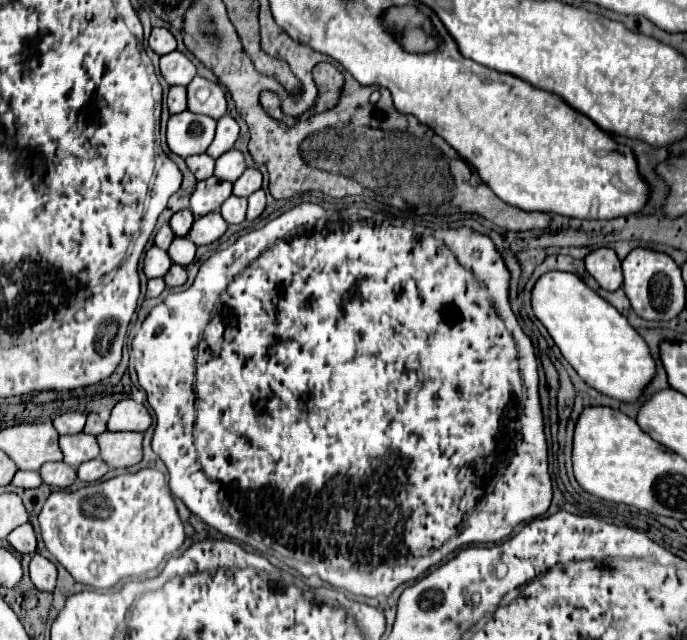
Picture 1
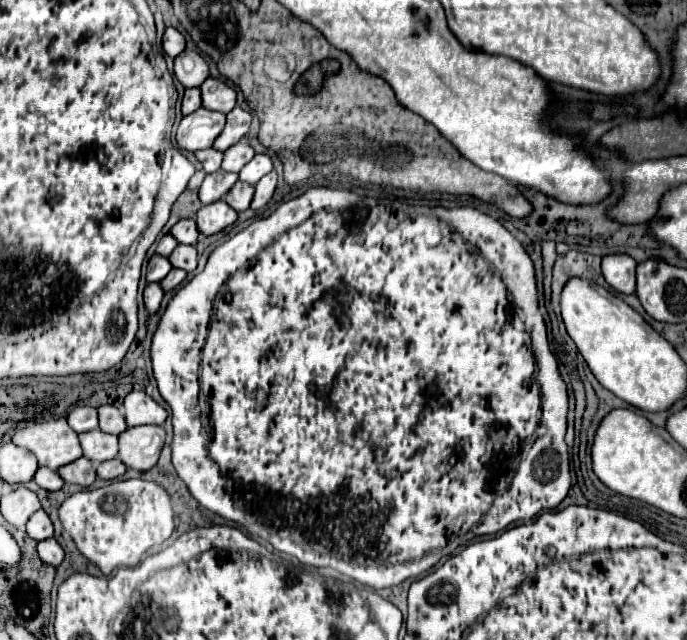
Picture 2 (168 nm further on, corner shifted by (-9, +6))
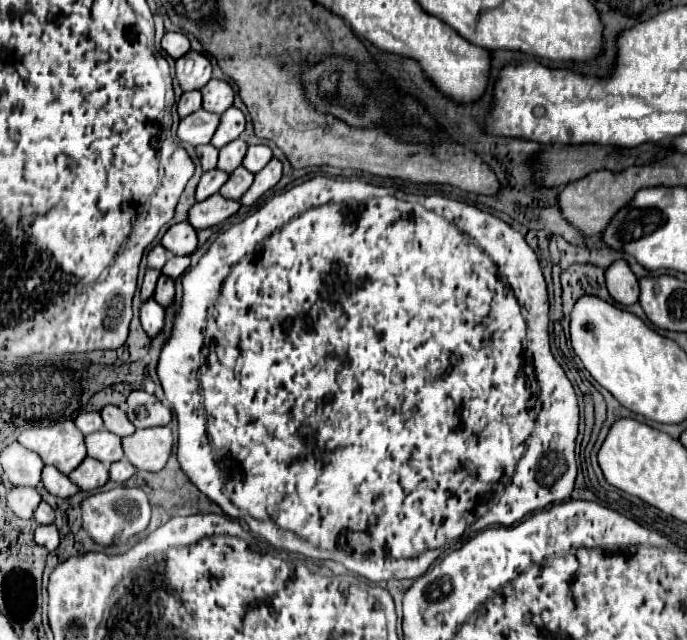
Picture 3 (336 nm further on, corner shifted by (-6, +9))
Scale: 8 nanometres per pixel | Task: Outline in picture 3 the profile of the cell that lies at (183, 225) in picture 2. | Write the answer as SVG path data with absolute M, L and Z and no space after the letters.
M187 221L175 223L175 225L171 225L167 229L161 243L173 255L191 255L195 251L195 247L197 247L197 231Z

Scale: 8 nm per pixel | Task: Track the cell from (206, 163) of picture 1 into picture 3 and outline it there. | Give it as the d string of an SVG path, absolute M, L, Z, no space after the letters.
M197 145L195 151L197 151L197 157L201 161L203 171L209 171L209 169L217 167L217 153L219 151L213 145Z

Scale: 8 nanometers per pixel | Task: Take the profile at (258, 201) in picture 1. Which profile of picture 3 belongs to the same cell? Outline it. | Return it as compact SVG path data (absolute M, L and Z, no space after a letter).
M273 157L273 159L255 175L253 187L241 197L241 205L253 205L259 197L263 197L263 193L267 193L271 187L275 187L279 179L281 179L281 161Z

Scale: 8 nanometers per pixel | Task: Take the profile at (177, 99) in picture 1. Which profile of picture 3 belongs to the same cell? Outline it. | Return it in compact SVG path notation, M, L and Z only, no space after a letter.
M187 91L181 95L179 103L177 103L177 113L179 117L187 117L191 113L195 113L197 109L201 109L201 93L199 91Z

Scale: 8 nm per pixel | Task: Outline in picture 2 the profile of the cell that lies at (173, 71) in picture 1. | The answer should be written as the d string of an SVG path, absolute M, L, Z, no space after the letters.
M184 50L180 56L174 58L174 76L184 88L198 88L210 76L208 62L202 54Z

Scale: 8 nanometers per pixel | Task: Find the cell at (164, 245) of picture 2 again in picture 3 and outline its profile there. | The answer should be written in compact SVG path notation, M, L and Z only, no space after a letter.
M157 243L149 253L147 253L147 265L153 269L163 269L167 261L167 249L161 247L161 243Z

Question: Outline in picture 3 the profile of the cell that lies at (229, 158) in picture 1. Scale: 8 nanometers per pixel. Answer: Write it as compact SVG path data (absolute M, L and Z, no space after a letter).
M235 139L235 141L231 141L229 145L221 147L221 149L219 149L217 169L225 171L225 173L233 173L233 171L241 165L241 161L243 161L243 157L245 157L245 153L247 153L247 147L249 147L249 145L247 145L243 139Z

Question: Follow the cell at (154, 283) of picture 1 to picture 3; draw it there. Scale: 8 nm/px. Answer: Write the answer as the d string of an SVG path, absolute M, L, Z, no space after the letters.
M153 297L141 303L141 325L149 337L155 337L163 329L163 321L165 311Z

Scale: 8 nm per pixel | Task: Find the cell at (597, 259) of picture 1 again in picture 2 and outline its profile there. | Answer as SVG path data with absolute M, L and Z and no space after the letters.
M612 254L602 260L604 280L620 294L634 294L636 290L636 262L628 254Z

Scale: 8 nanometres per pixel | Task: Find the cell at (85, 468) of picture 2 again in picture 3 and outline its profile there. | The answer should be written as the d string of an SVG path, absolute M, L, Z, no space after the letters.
M83 459L83 463L77 467L77 471L71 471L69 479L83 491L93 491L101 485L105 485L105 481L109 479L109 473L107 473L107 467L97 461L97 459Z

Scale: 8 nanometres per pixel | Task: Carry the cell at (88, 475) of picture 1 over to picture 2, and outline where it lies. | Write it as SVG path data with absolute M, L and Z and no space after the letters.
M114 458L114 460L110 460L110 462L102 462L102 464L96 468L96 472L98 472L98 476L100 476L102 480L118 480L118 478L126 472L126 466L124 466L118 458Z

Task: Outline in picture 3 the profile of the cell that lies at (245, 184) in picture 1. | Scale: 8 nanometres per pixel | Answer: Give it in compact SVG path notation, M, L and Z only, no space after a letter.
M253 145L253 147L249 147L249 151L243 159L243 167L255 175L271 161L271 157L273 155L271 155L271 149L267 145Z

